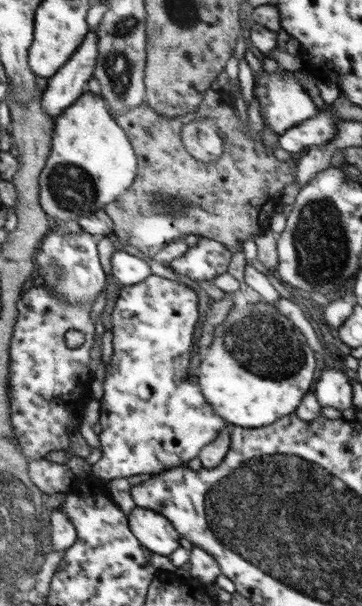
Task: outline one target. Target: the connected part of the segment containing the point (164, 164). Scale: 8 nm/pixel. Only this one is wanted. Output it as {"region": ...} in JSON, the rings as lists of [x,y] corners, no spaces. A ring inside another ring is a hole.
{"region":[[[211,91],[207,93],[205,101],[192,113],[170,118],[164,117],[148,103],[142,102],[138,107],[128,109],[126,113],[116,117],[117,123],[124,129],[134,154],[137,158],[137,174],[132,185],[114,199],[109,205],[104,206],[104,211],[114,223],[113,233],[126,247],[140,256],[150,259],[168,243],[184,235],[197,235],[202,238],[219,241],[227,246],[231,253],[240,249],[240,245],[256,235],[264,225],[268,227],[270,217],[274,215],[274,195],[282,196],[282,189],[293,183],[298,170],[297,160],[287,163],[278,161],[273,155],[274,149],[263,145],[260,133],[250,132],[250,121],[241,122],[238,111],[233,104],[229,93]],[[196,119],[214,119],[220,133],[224,137],[223,155],[215,161],[203,163],[195,159],[184,145],[181,127],[187,122]]]}

